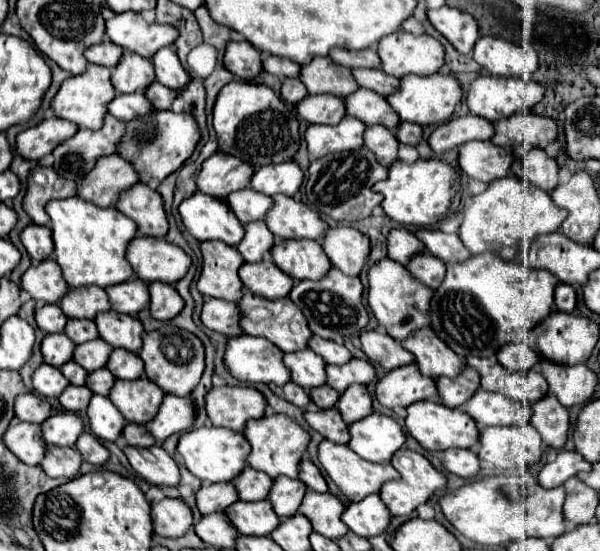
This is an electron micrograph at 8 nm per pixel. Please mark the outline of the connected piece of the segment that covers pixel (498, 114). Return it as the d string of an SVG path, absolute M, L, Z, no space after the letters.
M479 76L471 82L465 102L469 106L469 112L475 116L481 116L489 122L497 122L499 118L507 118L515 114L517 110L531 110L545 94L545 86L537 84L533 80L521 80L521 78L501 78L501 76Z

